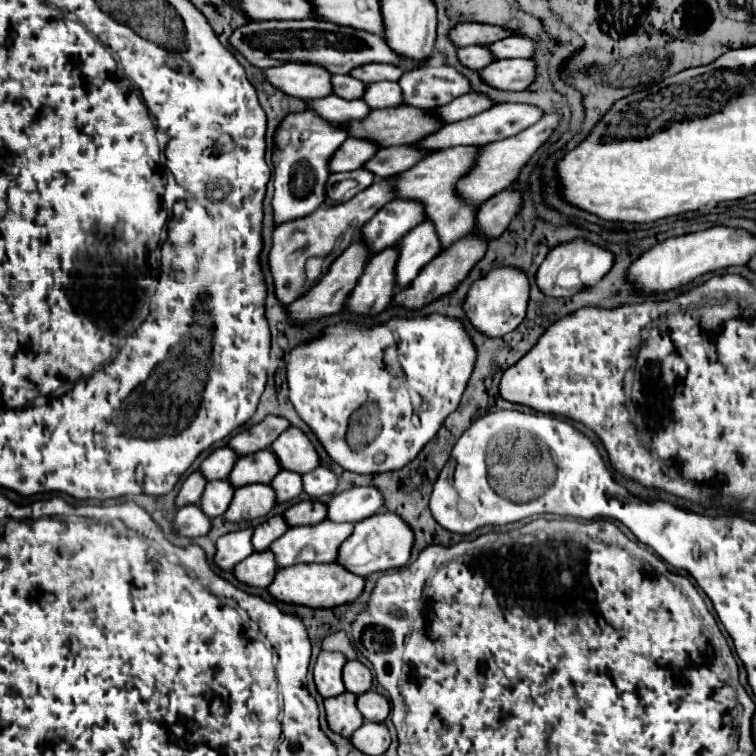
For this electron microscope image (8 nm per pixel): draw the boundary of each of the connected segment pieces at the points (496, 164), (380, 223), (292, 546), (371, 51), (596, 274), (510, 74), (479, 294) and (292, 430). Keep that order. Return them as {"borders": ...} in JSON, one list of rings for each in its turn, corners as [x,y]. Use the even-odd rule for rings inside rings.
{"borders":[[[[546,114],[540,118],[540,122],[536,122],[534,126],[526,128],[522,134],[516,134],[508,140],[500,140],[500,142],[492,142],[488,146],[482,146],[482,154],[478,154],[478,162],[474,166],[474,170],[462,178],[458,192],[462,198],[466,198],[472,204],[484,202],[488,198],[492,198],[494,194],[498,194],[504,188],[510,188],[516,178],[520,176],[522,168],[530,162],[530,158],[536,154],[536,150],[552,136],[552,132],[558,128],[560,124],[560,116],[558,114]]],[[[396,198],[376,212],[372,222],[362,228],[362,236],[368,248],[376,254],[384,248],[398,246],[402,236],[424,220],[424,202],[414,198]]],[[[324,520],[320,524],[314,526],[294,526],[288,528],[288,532],[284,536],[280,536],[278,540],[272,542],[272,552],[276,554],[276,562],[280,568],[286,566],[294,566],[300,564],[302,560],[306,564],[320,560],[320,562],[334,562],[338,558],[338,548],[342,546],[342,542],[354,532],[354,524],[352,522],[332,522],[332,520]]],[[[250,20],[246,26],[238,28],[230,36],[230,44],[248,58],[250,64],[258,68],[272,68],[272,66],[282,66],[286,62],[310,62],[310,64],[320,64],[326,66],[332,74],[348,74],[356,66],[372,64],[372,62],[384,62],[384,64],[394,64],[400,66],[402,70],[416,70],[422,66],[430,64],[428,60],[414,60],[414,58],[404,58],[402,54],[394,52],[386,38],[356,30],[350,26],[336,26],[334,22],[328,20]]],[[[584,238],[558,244],[538,268],[536,284],[546,296],[556,296],[556,276],[562,268],[576,268],[584,286],[596,284],[614,264],[614,254]]],[[[512,58],[512,60],[496,60],[484,70],[480,70],[480,74],[494,88],[524,90],[536,80],[536,70],[538,66],[532,58],[528,60]]],[[[500,266],[490,270],[484,278],[476,280],[466,296],[464,302],[464,310],[466,316],[472,320],[472,324],[496,338],[496,336],[504,336],[508,332],[512,332],[516,326],[520,326],[520,322],[526,316],[526,308],[528,308],[528,296],[530,296],[530,280],[526,276],[524,270],[514,268],[514,266]],[[470,294],[474,300],[470,300]]],[[[290,426],[288,432],[280,434],[280,438],[276,438],[276,442],[270,448],[278,454],[280,466],[284,470],[306,474],[320,464],[320,456],[314,444],[296,426]]]]}

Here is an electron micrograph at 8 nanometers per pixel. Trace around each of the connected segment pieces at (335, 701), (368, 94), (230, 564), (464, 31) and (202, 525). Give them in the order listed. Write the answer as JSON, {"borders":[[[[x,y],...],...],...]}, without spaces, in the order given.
{"borders":[[[[342,692],[338,696],[326,698],[324,708],[330,728],[346,738],[350,738],[354,730],[364,724],[364,716],[356,708],[356,694],[352,692]]],[[[376,82],[376,84],[370,84],[362,98],[372,108],[390,108],[390,106],[404,104],[404,94],[402,94],[398,82]]],[[[242,528],[234,530],[230,534],[224,534],[222,538],[216,540],[216,564],[222,570],[232,570],[240,560],[248,558],[254,552],[252,546],[252,528]]],[[[460,24],[452,30],[450,38],[456,42],[456,46],[464,48],[470,44],[492,44],[500,38],[512,36],[514,32],[502,26],[492,26],[492,24]]],[[[188,504],[178,510],[174,518],[174,528],[178,534],[196,538],[196,536],[206,536],[212,528],[212,518],[208,518],[200,506]]]]}

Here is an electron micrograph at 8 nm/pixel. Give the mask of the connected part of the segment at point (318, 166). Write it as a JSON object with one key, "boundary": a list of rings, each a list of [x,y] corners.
{"boundary":[[[312,108],[302,112],[290,112],[274,134],[274,222],[282,224],[294,218],[302,218],[318,210],[326,200],[326,182],[330,172],[330,158],[348,138],[348,130],[340,124],[332,124],[318,116]]]}

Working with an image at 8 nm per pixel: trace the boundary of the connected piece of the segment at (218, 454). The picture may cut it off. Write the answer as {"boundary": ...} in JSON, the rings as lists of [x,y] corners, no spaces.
{"boundary":[[[222,446],[222,448],[216,448],[200,466],[200,472],[204,474],[206,480],[220,480],[220,478],[228,478],[232,466],[236,464],[238,460],[238,454],[228,448],[228,446]]]}

